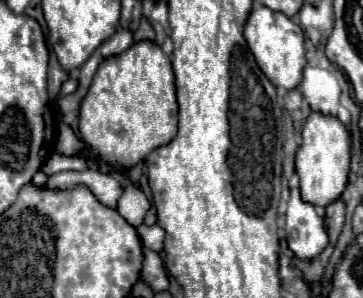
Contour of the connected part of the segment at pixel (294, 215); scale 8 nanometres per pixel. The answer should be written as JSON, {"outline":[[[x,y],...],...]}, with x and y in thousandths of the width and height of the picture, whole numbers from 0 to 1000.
{"outline":[[[799,638],[793,705],[788,705],[788,805],[799,839],[826,872],[871,866],[904,819],[898,752],[860,685],[832,678],[826,638]]]}

